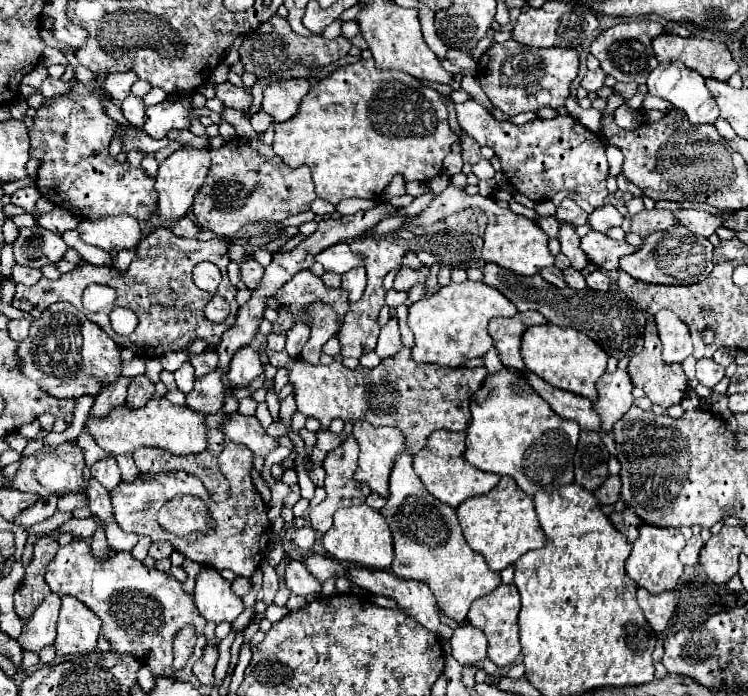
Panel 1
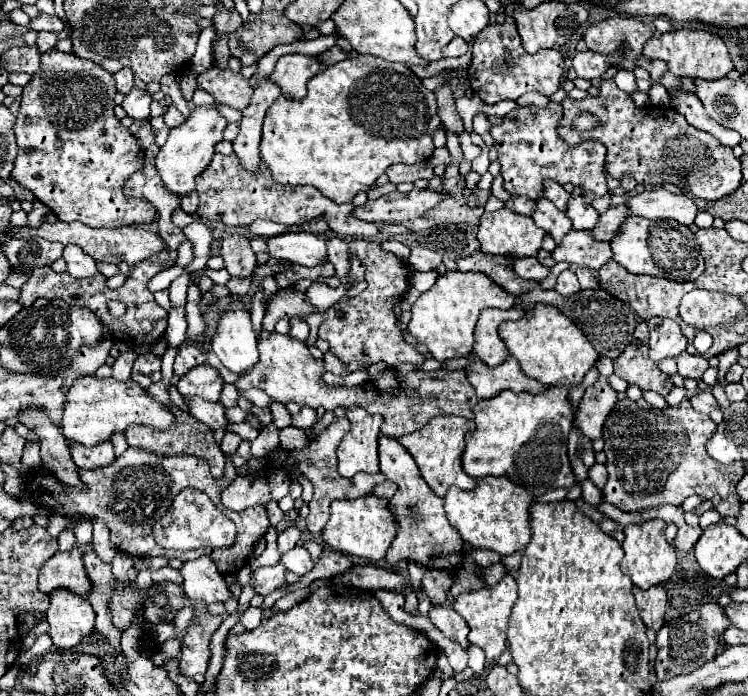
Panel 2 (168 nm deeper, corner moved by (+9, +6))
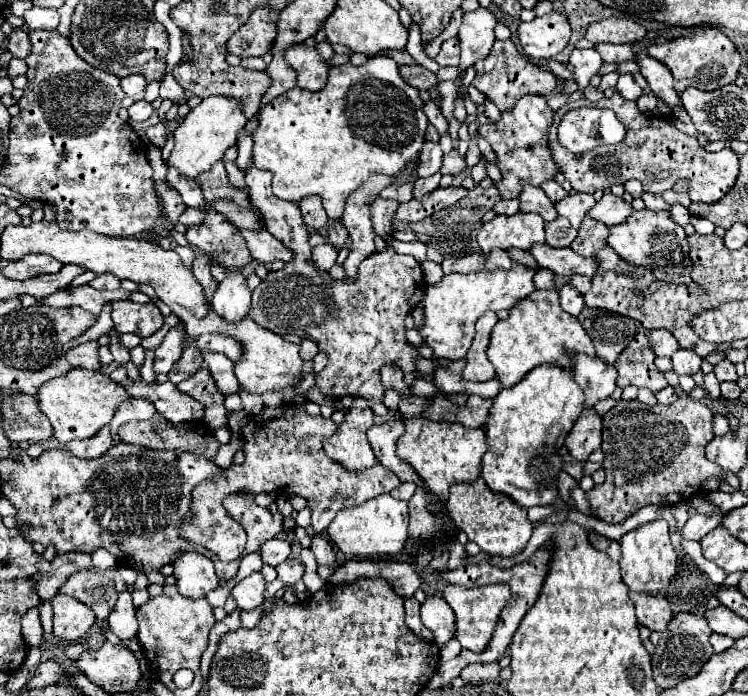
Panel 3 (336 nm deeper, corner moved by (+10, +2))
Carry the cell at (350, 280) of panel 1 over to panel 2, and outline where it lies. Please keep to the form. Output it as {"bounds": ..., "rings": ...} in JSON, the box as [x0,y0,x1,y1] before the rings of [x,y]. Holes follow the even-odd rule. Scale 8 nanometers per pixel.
{"bounds":[327,238,351,276],"rings":[[[329,238],[327,240],[327,254],[329,254],[329,262],[335,266],[337,276],[347,276],[351,270],[349,264],[349,250],[347,250],[347,242],[341,238]]]}

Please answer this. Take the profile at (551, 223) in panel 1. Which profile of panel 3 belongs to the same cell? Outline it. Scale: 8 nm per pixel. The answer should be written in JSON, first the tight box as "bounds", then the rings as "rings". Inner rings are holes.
{"bounds":[494,200,518,214],"rings":[[[500,200],[494,206],[494,212],[496,214],[514,214],[514,212],[518,212],[518,200]]]}

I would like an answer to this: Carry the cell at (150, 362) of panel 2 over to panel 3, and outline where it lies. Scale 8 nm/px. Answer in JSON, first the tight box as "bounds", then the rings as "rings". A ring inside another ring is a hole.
{"bounds":[154,324,188,374],"rings":[[[182,324],[174,326],[174,328],[166,334],[164,342],[156,348],[154,370],[156,370],[156,372],[164,372],[164,374],[170,372],[170,368],[174,366],[174,362],[182,356],[186,342],[188,342],[188,338],[186,338],[184,326],[182,326]]]}

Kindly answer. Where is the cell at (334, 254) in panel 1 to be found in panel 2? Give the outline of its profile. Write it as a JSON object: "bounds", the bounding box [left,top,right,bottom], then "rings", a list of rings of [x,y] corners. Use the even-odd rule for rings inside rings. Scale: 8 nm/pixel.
{"bounds":[269,232,327,266],"rings":[[[285,232],[273,236],[269,242],[269,254],[281,260],[291,260],[293,264],[315,266],[327,262],[327,240],[313,232]]]}

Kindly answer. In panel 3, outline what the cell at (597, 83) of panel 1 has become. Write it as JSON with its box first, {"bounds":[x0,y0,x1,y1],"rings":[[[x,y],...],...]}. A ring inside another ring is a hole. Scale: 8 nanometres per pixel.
{"bounds":[570,48,604,92],"rings":[[[574,48],[570,54],[570,64],[574,66],[572,76],[578,82],[578,89],[583,92],[586,86],[590,84],[590,78],[598,74],[598,70],[604,62],[594,48],[590,48],[590,50]]]}

